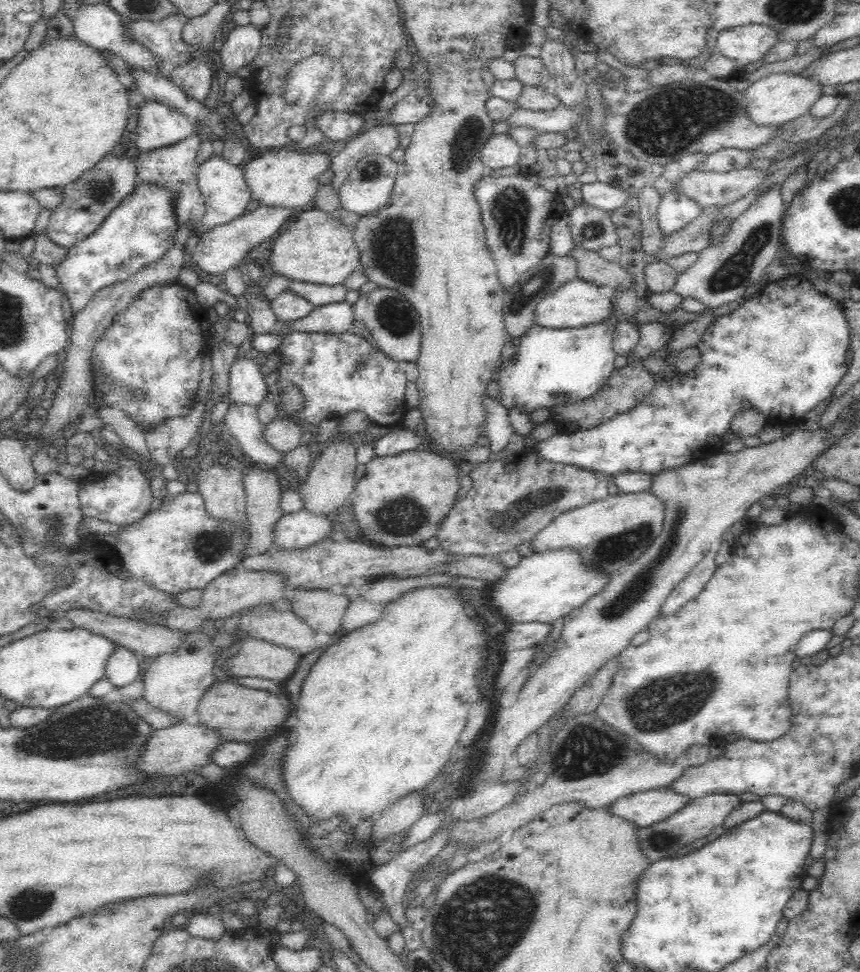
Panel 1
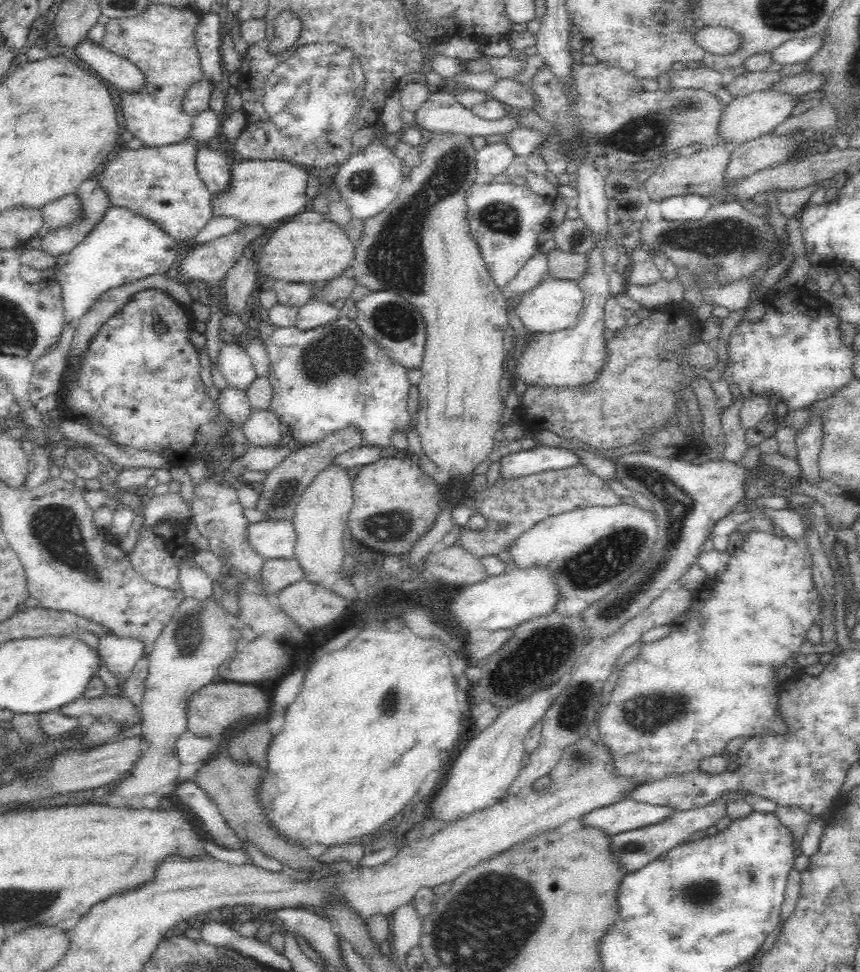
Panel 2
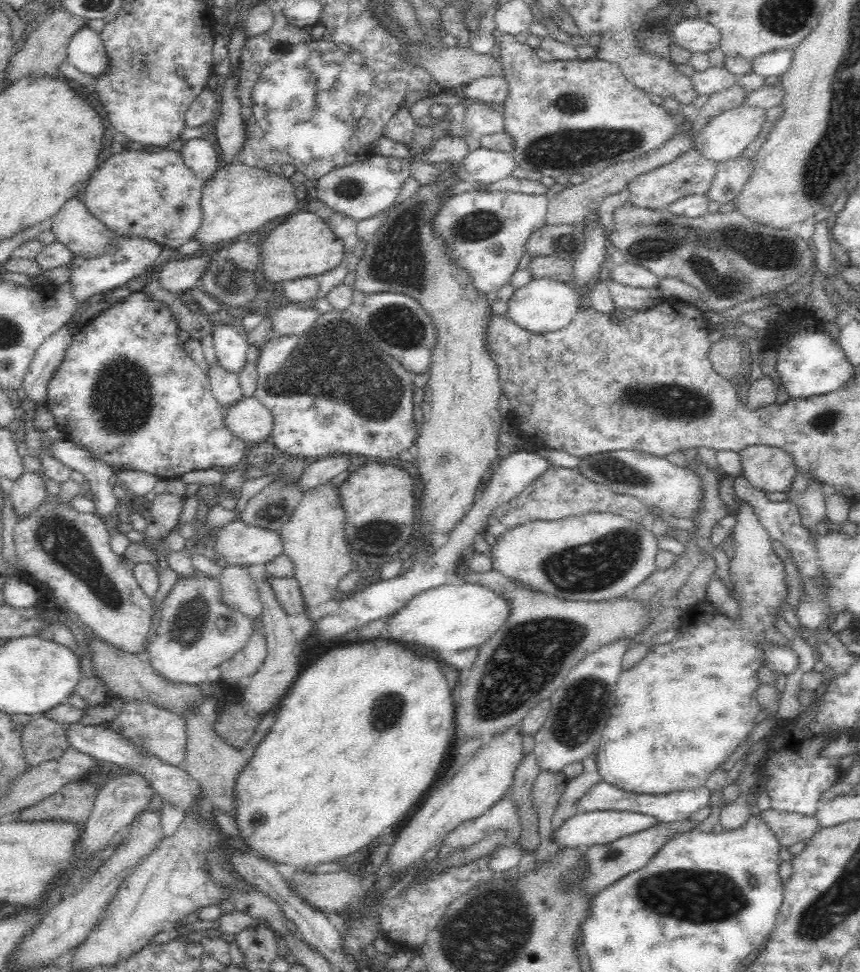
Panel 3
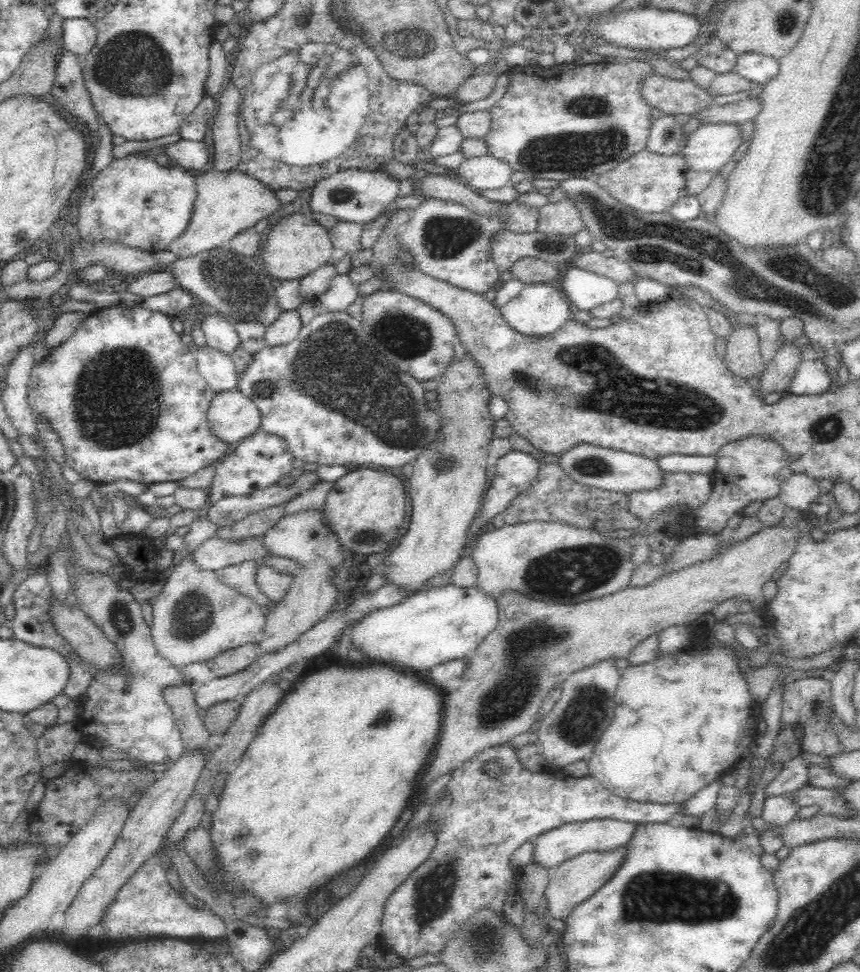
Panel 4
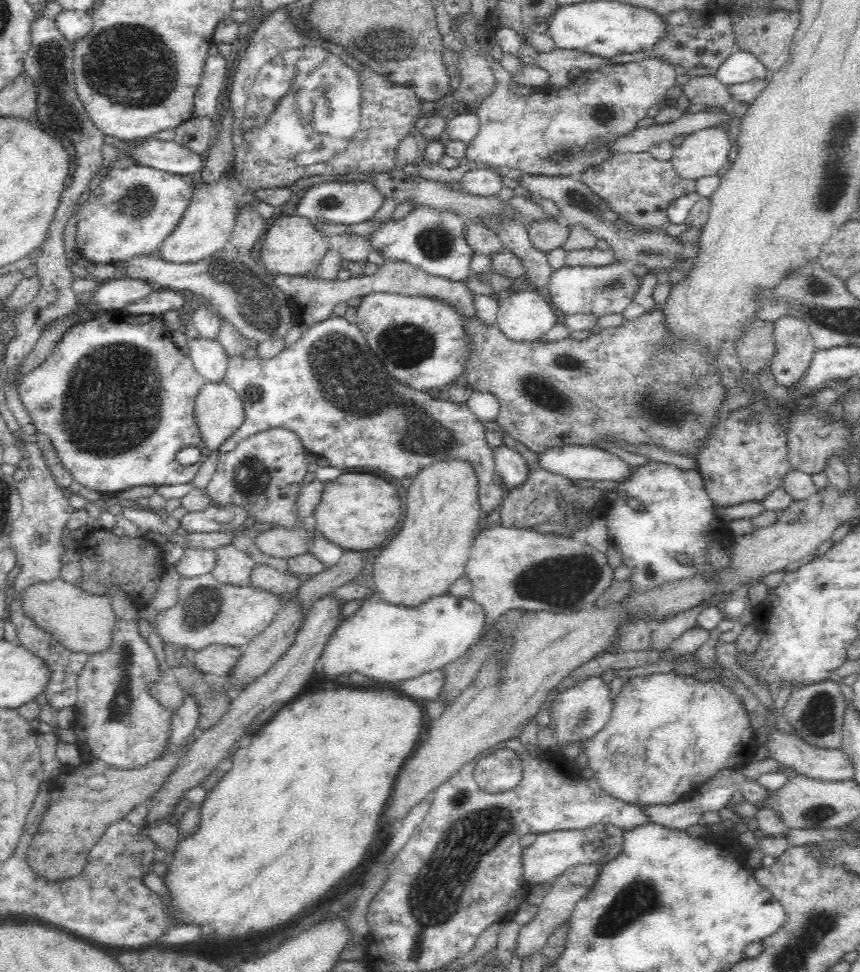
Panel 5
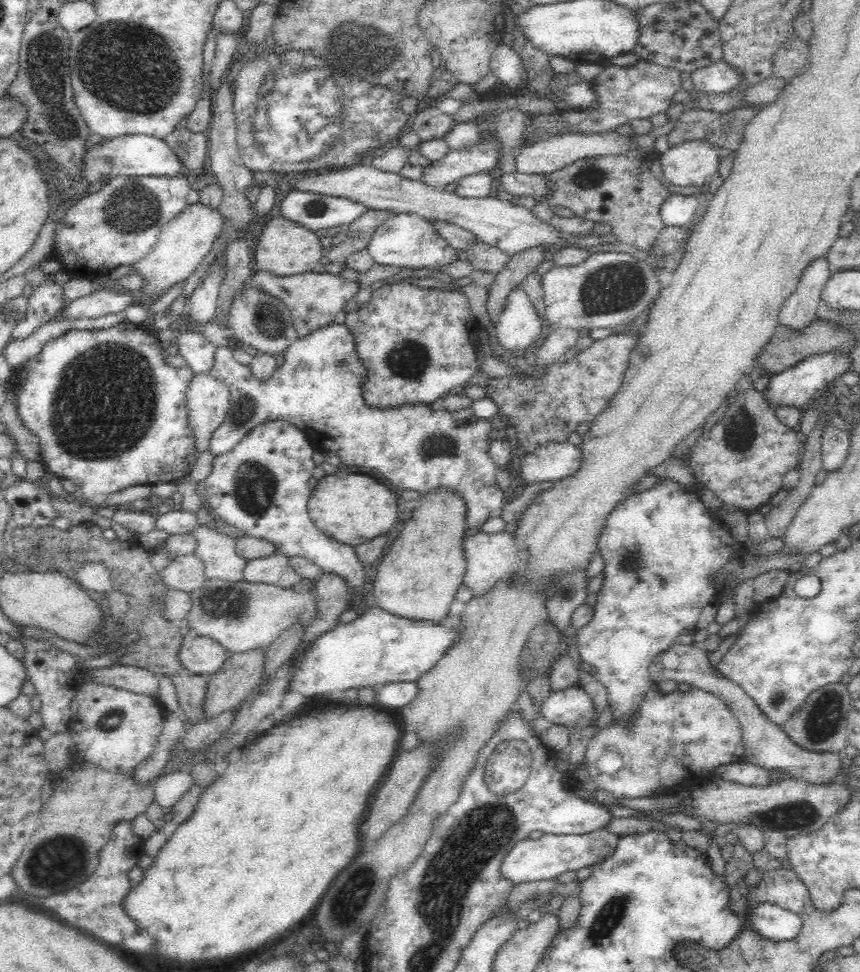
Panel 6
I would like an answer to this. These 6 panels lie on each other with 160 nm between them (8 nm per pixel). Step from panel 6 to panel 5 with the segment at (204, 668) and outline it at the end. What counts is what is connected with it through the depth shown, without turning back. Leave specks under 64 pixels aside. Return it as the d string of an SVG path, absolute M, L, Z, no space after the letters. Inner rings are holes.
M209 644L201 651L195 652L194 666L199 672L216 674L222 679L231 673L236 661L241 657L242 647L227 647Z

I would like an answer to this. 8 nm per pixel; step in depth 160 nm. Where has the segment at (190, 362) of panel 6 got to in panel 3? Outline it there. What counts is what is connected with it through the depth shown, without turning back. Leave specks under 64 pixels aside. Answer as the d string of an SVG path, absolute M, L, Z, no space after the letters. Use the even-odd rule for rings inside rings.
M217 363L209 366L207 375L214 398L216 398L220 407L234 406L238 400L243 398L238 373L226 371L220 363Z

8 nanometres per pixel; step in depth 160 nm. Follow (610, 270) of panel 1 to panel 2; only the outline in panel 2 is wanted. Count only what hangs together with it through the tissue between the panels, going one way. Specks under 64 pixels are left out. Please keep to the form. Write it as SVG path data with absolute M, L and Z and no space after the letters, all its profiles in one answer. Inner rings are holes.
M555 248L547 254L547 271L553 278L577 282L587 271L587 260L586 254L574 254Z

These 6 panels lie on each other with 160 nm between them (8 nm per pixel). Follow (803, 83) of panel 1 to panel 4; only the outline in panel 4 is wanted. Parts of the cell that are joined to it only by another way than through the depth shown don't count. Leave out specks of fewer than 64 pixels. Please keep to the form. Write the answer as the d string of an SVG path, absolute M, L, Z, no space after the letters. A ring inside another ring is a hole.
M700 124L689 134L681 155L692 170L716 172L730 162L742 142L740 124Z

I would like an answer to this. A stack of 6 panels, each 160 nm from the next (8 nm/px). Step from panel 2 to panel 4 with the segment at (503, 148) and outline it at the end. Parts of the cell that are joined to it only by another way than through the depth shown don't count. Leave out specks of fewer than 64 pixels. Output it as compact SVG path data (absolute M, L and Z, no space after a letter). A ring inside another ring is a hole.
M486 154L466 158L455 172L464 184L476 191L506 186L514 171L508 163Z

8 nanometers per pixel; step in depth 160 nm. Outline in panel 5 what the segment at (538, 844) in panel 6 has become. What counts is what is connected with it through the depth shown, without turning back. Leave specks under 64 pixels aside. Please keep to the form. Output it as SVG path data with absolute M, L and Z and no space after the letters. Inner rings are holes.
M596 824L582 830L558 830L537 835L534 844L521 852L523 877L533 888L552 882L565 870L582 864L607 863L623 849L623 830L612 824Z

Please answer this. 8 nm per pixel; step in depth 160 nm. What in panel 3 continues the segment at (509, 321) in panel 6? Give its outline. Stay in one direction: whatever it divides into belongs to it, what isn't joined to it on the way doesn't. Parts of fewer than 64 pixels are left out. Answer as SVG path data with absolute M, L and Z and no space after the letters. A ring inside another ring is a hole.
M547 278L532 279L526 286L513 292L507 301L507 314L512 322L521 326L524 330L536 334L552 332L564 328L580 307L578 294L573 284Z

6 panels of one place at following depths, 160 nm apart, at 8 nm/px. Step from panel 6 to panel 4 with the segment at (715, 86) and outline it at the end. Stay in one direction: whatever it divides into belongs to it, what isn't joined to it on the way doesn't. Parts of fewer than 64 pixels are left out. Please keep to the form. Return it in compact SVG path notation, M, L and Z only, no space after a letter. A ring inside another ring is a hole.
M746 53L737 56L736 68L734 72L751 80L754 85L763 85L770 81L780 70L778 60L770 56L763 56L759 53Z

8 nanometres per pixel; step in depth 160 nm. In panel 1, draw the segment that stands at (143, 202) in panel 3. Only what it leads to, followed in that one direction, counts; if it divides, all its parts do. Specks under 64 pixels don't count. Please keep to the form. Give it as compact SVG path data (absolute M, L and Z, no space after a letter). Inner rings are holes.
M190 134L180 139L176 144L168 148L157 148L149 151L142 151L134 156L134 164L137 168L137 184L139 182L156 182L161 188L169 188L175 192L174 213L178 226L182 224L198 224L206 212L206 201L204 195L198 188L196 158L203 134Z

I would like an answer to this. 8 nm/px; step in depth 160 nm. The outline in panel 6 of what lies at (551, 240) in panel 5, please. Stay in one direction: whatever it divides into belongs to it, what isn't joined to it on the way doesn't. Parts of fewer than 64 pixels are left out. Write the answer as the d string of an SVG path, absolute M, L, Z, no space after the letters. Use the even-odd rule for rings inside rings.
M534 246L534 248L528 248L524 252L511 256L507 260L508 264L499 270L489 288L485 308L492 325L497 323L510 291L520 285L522 279L535 270L548 254L546 246Z

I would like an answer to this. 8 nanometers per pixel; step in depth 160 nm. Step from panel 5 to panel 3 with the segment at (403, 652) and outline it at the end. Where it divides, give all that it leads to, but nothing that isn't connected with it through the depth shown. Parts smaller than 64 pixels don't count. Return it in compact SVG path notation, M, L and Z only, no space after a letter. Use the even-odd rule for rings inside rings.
M469 582L442 585L416 594L399 608L387 620L385 636L423 654L466 650L490 639L506 622L510 611L509 602L485 586Z

